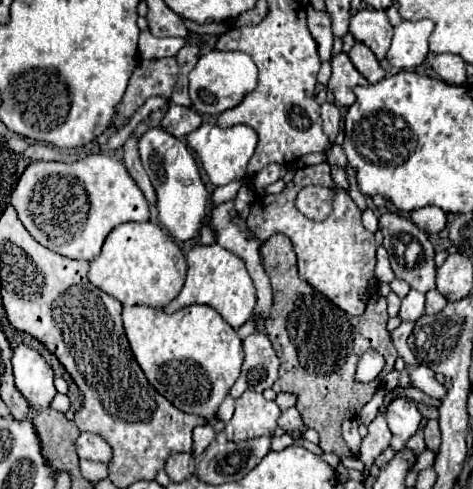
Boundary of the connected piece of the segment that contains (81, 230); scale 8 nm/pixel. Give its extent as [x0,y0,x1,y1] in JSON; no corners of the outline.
[12,155,150,261]

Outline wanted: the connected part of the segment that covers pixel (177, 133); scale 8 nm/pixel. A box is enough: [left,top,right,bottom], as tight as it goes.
[162,103,202,139]

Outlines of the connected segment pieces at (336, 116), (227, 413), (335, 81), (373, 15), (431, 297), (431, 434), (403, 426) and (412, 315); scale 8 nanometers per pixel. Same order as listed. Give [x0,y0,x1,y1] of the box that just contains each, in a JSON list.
[[320,103,340,145],[216,395,234,423],[328,51,368,107],[350,9,392,61],[426,289,448,315],[424,419,440,453],[376,397,422,467],[398,289,424,321]]

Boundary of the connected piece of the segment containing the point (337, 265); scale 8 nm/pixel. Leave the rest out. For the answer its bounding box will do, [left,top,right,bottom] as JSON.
[248,165,376,315]

